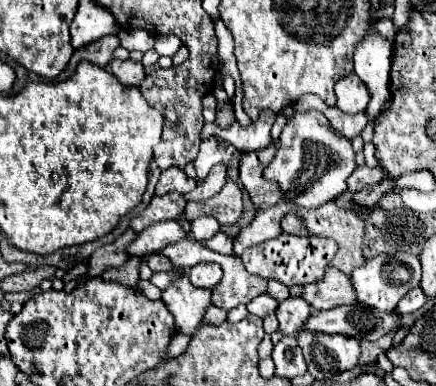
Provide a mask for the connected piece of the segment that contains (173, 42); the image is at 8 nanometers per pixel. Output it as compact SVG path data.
M157 36L155 44L153 44L153 50L159 56L173 56L181 48L181 44L183 42L177 36Z

